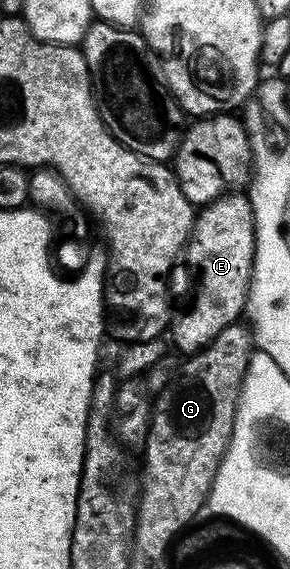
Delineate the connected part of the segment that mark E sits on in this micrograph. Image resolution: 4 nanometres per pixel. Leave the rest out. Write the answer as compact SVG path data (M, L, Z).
M231 191L225 197L217 197L210 204L201 206L194 219L194 230L184 249L184 257L190 264L190 277L194 280L194 293L186 297L182 310L173 314L168 326L169 336L174 336L174 345L185 355L193 355L206 348L224 331L224 327L235 324L243 316L246 308L246 295L254 271L254 209L245 192Z

